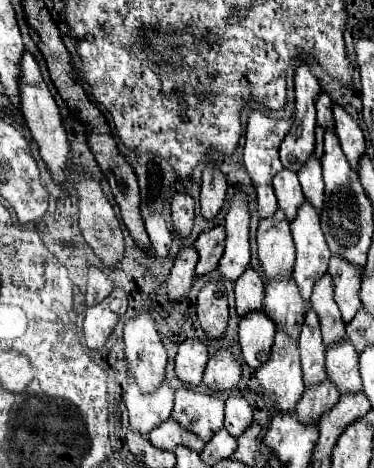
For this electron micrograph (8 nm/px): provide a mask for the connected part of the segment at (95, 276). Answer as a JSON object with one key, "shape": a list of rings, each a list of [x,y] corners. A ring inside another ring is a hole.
{"shape":[[[91,266],[89,274],[87,274],[87,298],[85,298],[87,306],[101,302],[113,290],[113,282],[109,280],[107,274],[109,274],[107,268]]]}

